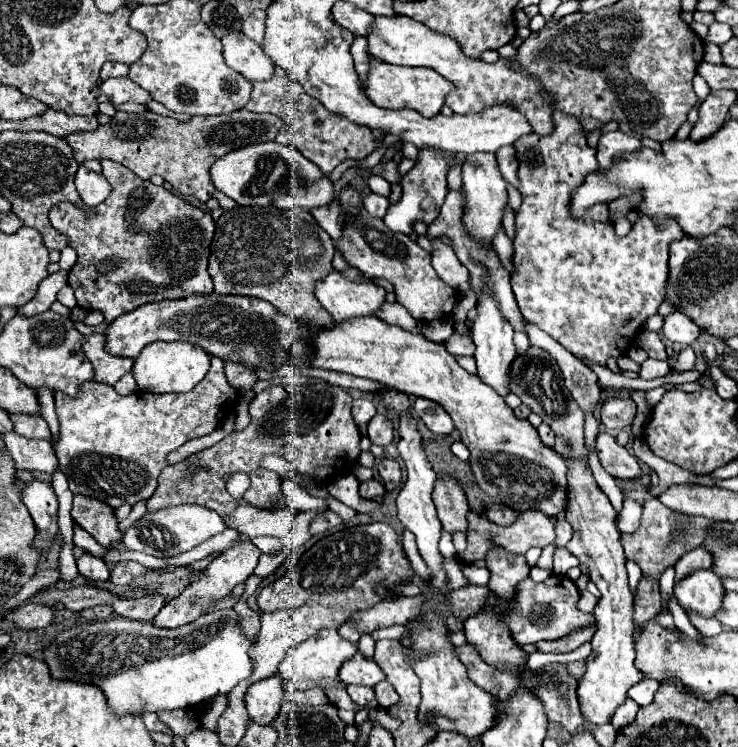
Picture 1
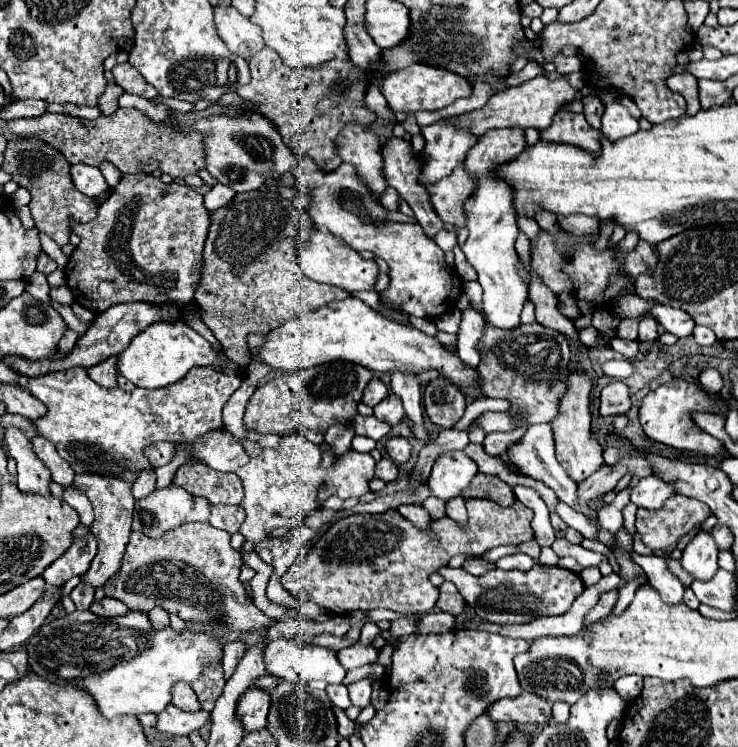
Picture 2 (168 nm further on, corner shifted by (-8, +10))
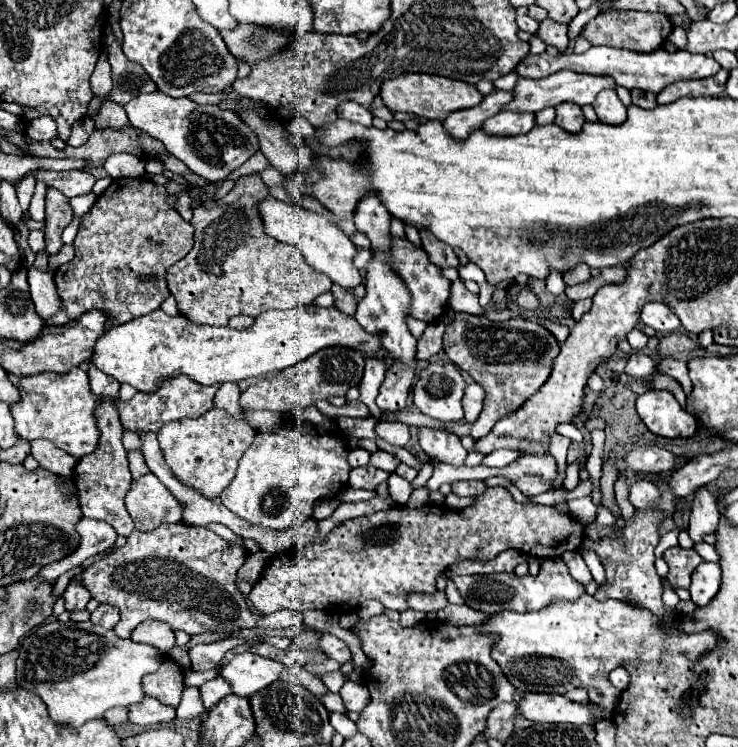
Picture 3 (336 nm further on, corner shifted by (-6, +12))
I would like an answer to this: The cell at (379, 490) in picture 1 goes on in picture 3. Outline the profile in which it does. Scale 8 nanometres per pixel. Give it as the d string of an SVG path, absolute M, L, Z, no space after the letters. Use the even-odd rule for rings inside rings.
M377 450L377 452L371 454L371 464L373 464L375 468L385 470L385 472L391 474L391 472L395 472L395 468L399 466L399 460L397 460L393 454L389 454L389 452Z

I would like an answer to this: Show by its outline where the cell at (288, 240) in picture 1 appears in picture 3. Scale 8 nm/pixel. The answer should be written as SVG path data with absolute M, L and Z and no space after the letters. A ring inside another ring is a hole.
M249 174L241 176L235 188L225 198L201 204L199 208L193 210L191 224L195 226L195 244L183 260L179 260L175 266L167 270L167 282L177 300L179 310L195 324L227 326L229 320L239 314L257 318L267 310L308 306L315 302L317 296L331 290L331 280L327 280L327 276L323 274L317 274L303 260L299 248L271 240L271 236L263 232L263 218L259 216L259 200L265 200L269 196L271 196L269 188L263 184L263 180L257 174Z

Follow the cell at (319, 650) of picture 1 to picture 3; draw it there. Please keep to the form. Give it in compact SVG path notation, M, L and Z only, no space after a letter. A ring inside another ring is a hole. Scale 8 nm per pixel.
M243 652L233 656L233 660L223 666L221 676L233 686L233 694L251 696L271 682L279 680L283 670L285 666L277 660L253 652Z

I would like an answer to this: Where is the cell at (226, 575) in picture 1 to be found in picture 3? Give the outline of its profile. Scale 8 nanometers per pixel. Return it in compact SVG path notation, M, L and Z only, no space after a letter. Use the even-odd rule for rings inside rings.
M286 420L275 432L257 432L253 444L239 460L239 468L219 500L233 514L253 526L285 530L311 518L313 506L321 498L343 492L349 484L349 452L341 446L335 430L323 430L311 422Z

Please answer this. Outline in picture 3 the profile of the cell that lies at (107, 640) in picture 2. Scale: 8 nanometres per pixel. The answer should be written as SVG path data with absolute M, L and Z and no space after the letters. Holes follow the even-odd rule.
M47 622L33 628L19 644L17 658L17 684L21 688L33 690L47 704L49 716L57 724L69 724L73 728L83 726L89 720L101 718L113 706L131 706L143 702L143 676L157 672L161 662L167 658L167 652L151 648L151 644L139 644L131 638L119 638L113 630L103 630L97 624L89 622Z

